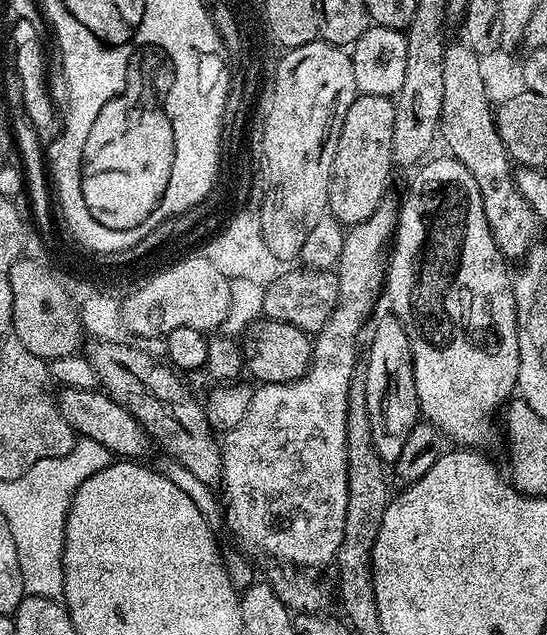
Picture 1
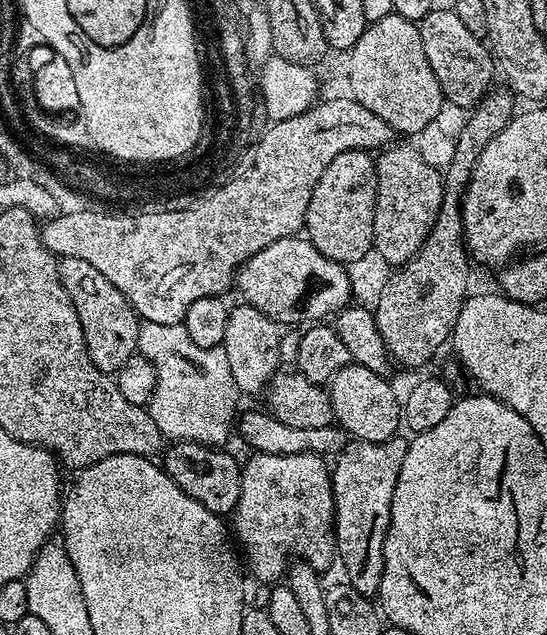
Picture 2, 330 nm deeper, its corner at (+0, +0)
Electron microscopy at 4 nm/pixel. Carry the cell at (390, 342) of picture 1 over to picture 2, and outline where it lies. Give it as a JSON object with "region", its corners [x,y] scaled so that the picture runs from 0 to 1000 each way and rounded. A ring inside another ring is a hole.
{"region":[[[726,683],[706,696],[662,696],[638,691],[636,699],[612,720],[603,737],[607,783],[614,798],[614,872],[618,888],[629,893],[633,918],[675,942],[686,940],[698,923],[702,896],[702,855],[713,828],[713,803],[720,784],[720,765],[728,765],[728,740],[735,740],[735,721],[742,721],[746,693]]]}

